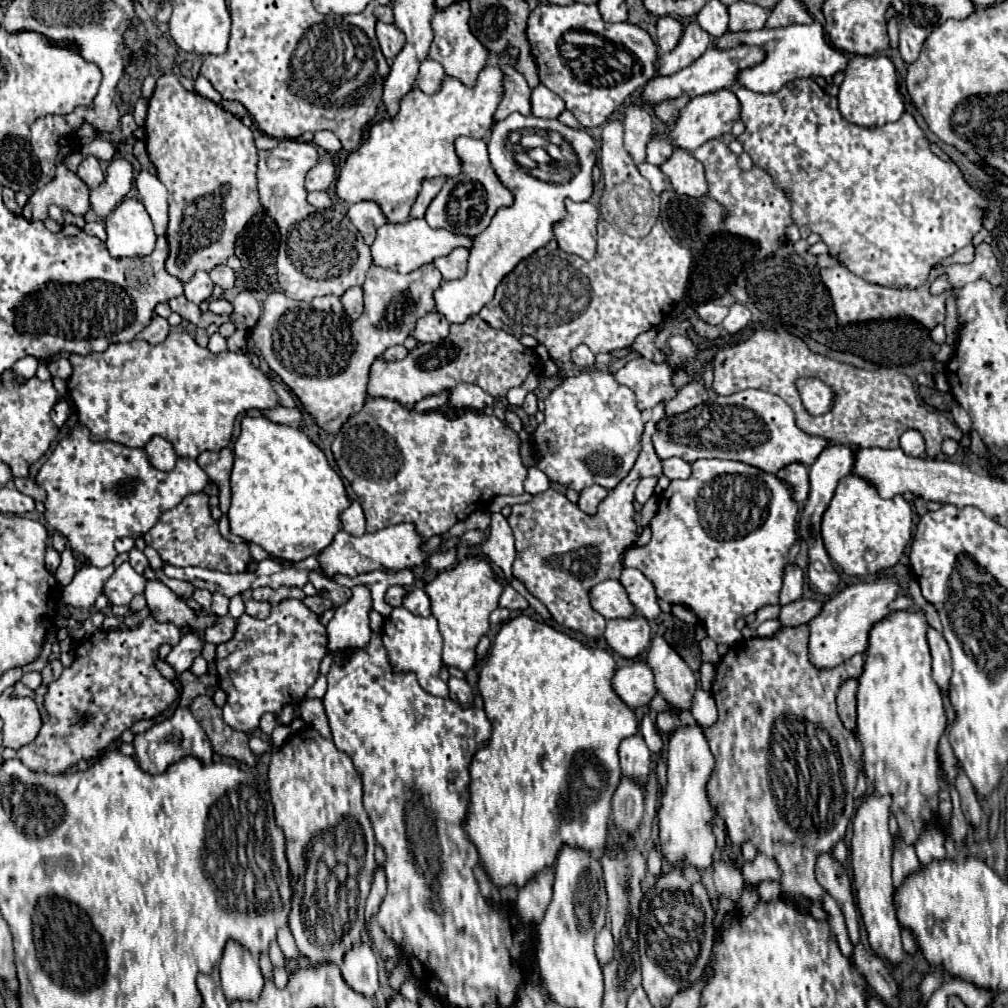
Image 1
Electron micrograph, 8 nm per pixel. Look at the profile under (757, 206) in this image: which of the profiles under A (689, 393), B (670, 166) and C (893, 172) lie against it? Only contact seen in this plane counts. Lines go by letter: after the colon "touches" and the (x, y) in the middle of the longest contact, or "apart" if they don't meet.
A: apart
B: touches (704, 171)
C: touches (778, 187)

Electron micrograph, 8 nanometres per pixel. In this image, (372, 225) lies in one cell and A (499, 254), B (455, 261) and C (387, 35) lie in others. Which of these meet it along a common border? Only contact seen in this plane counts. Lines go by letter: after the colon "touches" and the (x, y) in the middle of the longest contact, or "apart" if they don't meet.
A: apart
B: apart
C: apart

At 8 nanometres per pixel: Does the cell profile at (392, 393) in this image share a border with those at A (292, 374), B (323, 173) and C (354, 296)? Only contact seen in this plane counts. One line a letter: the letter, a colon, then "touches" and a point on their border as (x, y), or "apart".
A: touches (368, 375)
B: apart
C: apart

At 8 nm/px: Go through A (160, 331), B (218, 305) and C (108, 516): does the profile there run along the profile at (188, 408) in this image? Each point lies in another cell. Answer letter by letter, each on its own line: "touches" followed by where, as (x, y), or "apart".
A: touches (154, 343)
B: apart
C: touches (108, 439)

